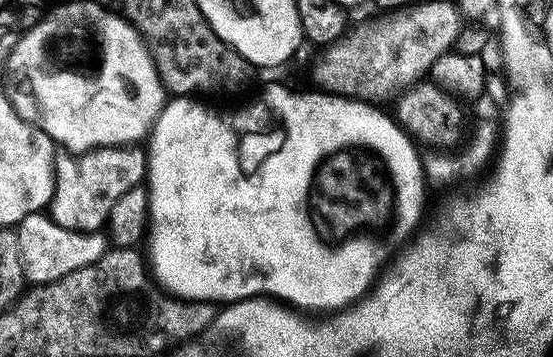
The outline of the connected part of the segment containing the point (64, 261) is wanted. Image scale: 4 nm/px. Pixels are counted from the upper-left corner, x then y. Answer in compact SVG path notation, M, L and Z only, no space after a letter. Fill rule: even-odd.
M43 211L25 215L25 219L19 221L17 232L23 276L31 285L44 285L61 279L81 267L89 267L100 261L109 249L108 238L102 232L78 233L72 229L66 229L56 221L52 221Z

